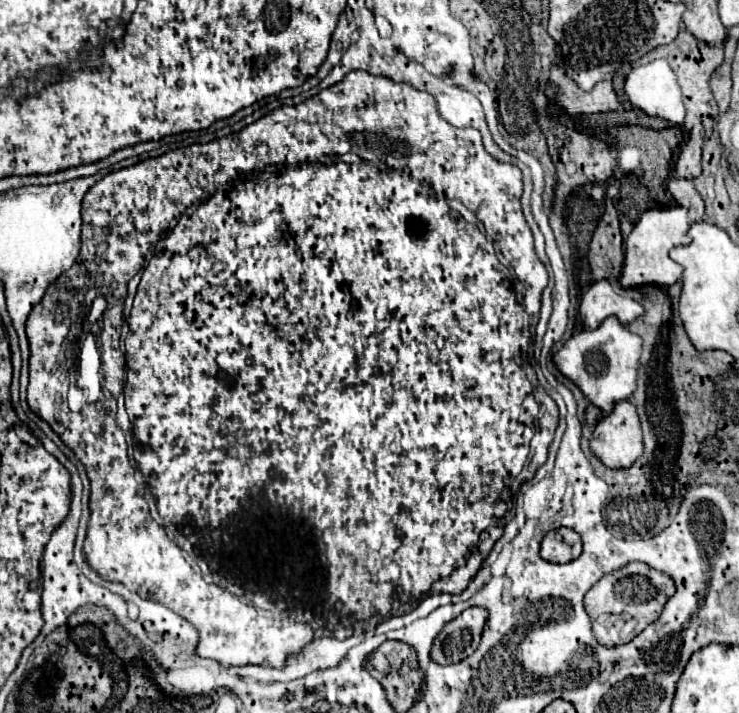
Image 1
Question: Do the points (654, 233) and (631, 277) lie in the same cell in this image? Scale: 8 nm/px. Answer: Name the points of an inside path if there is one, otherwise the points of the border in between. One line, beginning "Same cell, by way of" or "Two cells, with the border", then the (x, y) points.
Same cell, by way of (647, 255)

